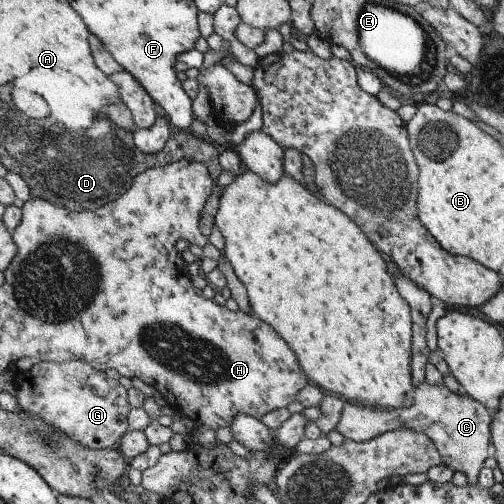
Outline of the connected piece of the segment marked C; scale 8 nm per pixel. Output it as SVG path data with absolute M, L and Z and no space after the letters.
M426 381L418 384L405 406L394 409L356 405L346 400L340 415L336 430L345 439L361 443L386 431L410 429L428 435L439 450L442 464L449 466L457 473L467 476L467 482L478 485L477 476L488 458L488 443L490 441L490 417L487 407L468 396L457 395L445 383L428 384Z

